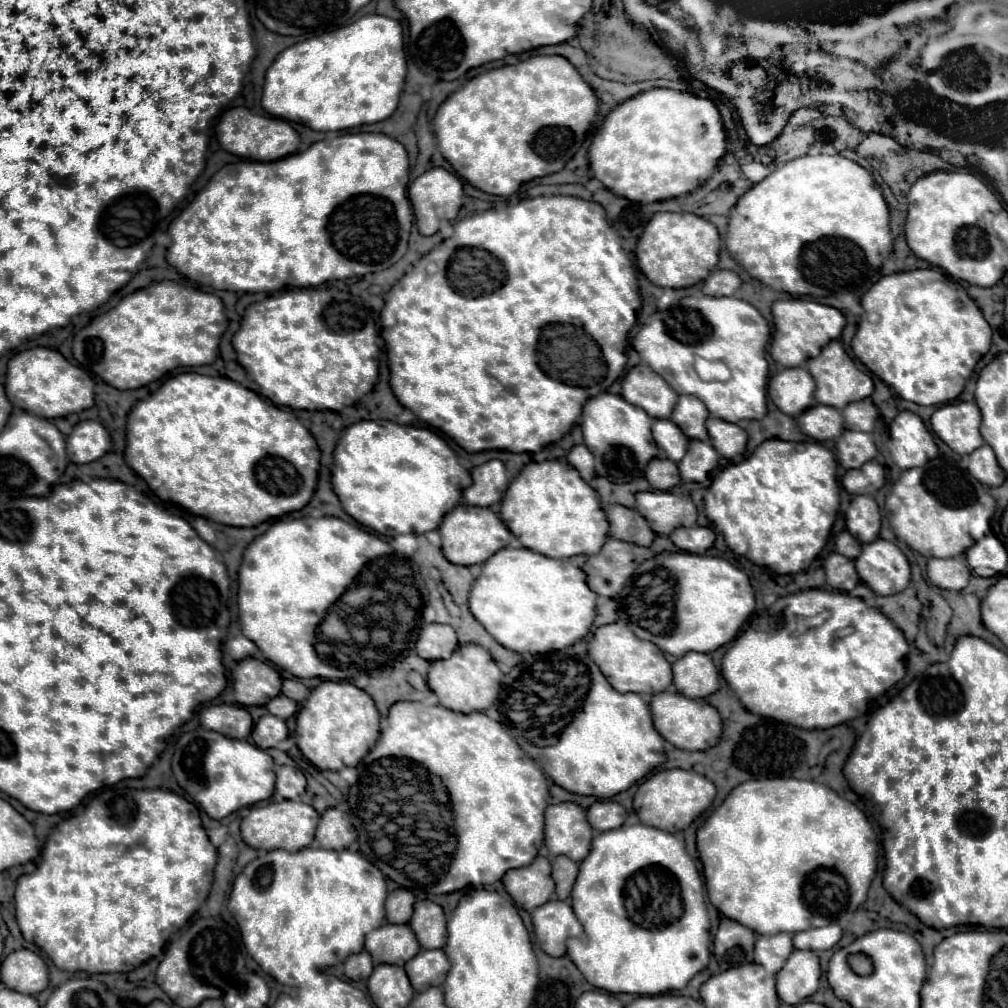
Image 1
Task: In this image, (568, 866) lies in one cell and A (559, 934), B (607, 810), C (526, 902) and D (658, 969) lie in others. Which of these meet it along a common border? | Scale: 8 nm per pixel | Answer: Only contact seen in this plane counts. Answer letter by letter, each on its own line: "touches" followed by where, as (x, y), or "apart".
A: touches (561, 899)
B: apart
C: touches (552, 877)
D: touches (574, 881)

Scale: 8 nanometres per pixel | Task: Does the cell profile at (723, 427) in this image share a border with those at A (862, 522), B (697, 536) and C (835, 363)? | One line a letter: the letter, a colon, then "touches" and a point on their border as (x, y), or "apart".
A: apart
B: apart
C: apart

